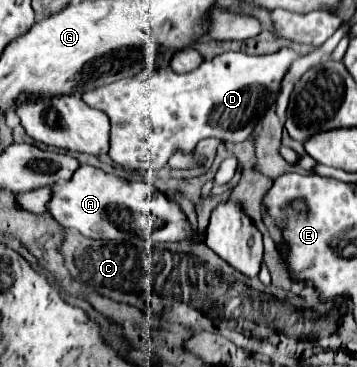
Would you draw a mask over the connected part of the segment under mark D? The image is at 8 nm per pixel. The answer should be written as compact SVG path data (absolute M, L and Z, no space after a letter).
M282 47L270 55L248 55L244 51L228 51L210 61L204 61L196 71L178 75L170 67L162 69L146 69L130 79L120 79L106 87L88 91L82 95L84 103L94 109L104 111L112 123L112 139L110 139L110 159L128 171L144 169L158 171L168 163L168 157L180 149L188 153L196 147L198 141L206 137L216 137L224 143L242 143L254 133L254 125L262 121L262 117L276 105L280 95L282 81L296 59L304 57L296 53L292 47Z

